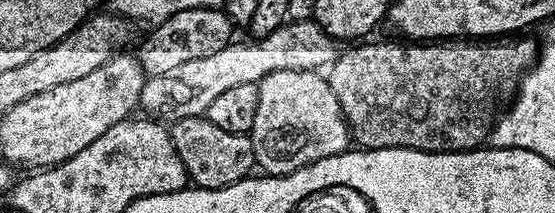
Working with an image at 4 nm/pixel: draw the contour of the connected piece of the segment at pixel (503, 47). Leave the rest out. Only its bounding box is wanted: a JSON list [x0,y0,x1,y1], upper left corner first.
[327,34,538,152]

